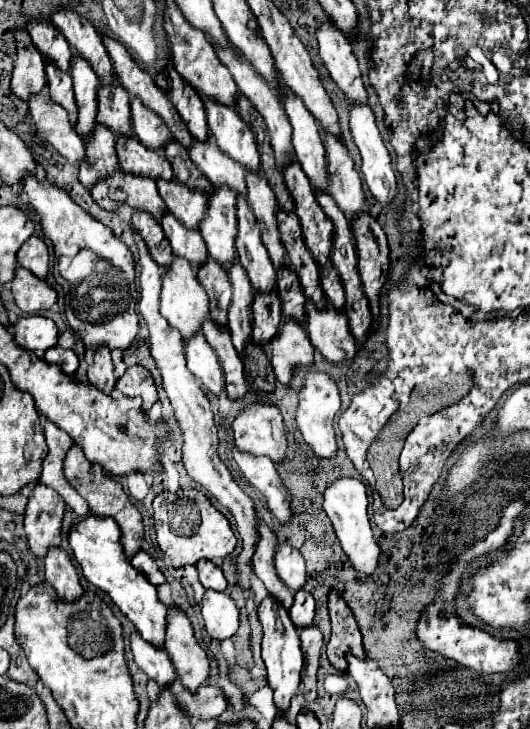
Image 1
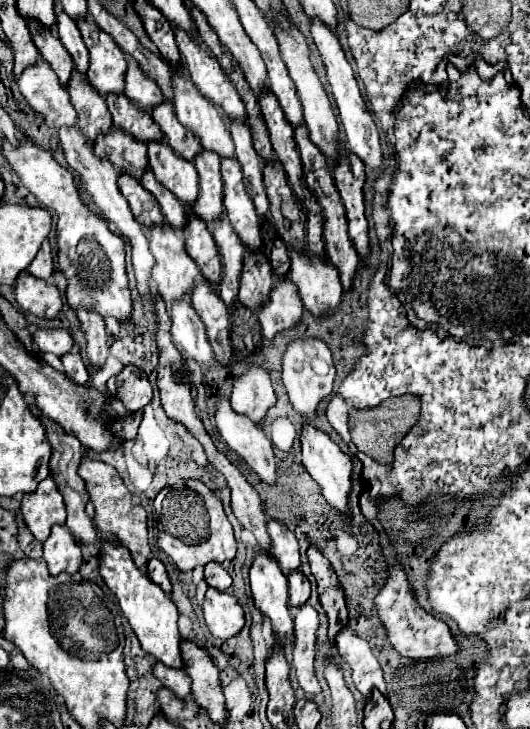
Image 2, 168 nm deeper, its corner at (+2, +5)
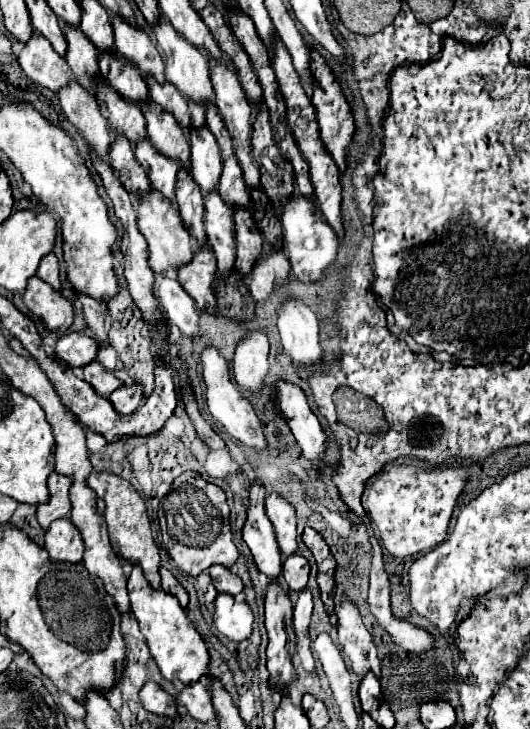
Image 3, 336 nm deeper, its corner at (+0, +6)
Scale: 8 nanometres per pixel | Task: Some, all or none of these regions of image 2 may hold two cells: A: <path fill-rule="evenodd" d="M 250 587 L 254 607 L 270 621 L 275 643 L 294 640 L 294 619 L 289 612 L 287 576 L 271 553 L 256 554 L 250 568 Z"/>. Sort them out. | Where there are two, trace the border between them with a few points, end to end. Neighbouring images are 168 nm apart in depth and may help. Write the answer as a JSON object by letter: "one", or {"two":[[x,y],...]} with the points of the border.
{"A":"one"}

